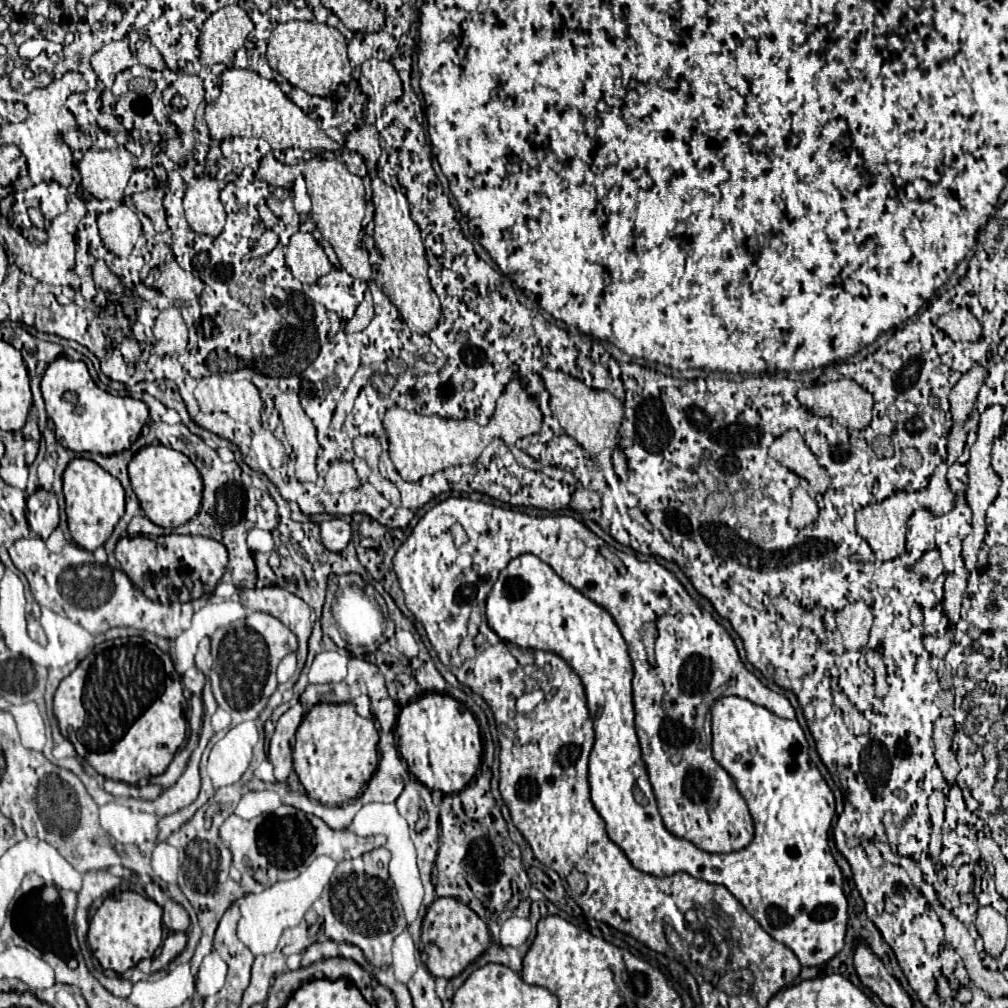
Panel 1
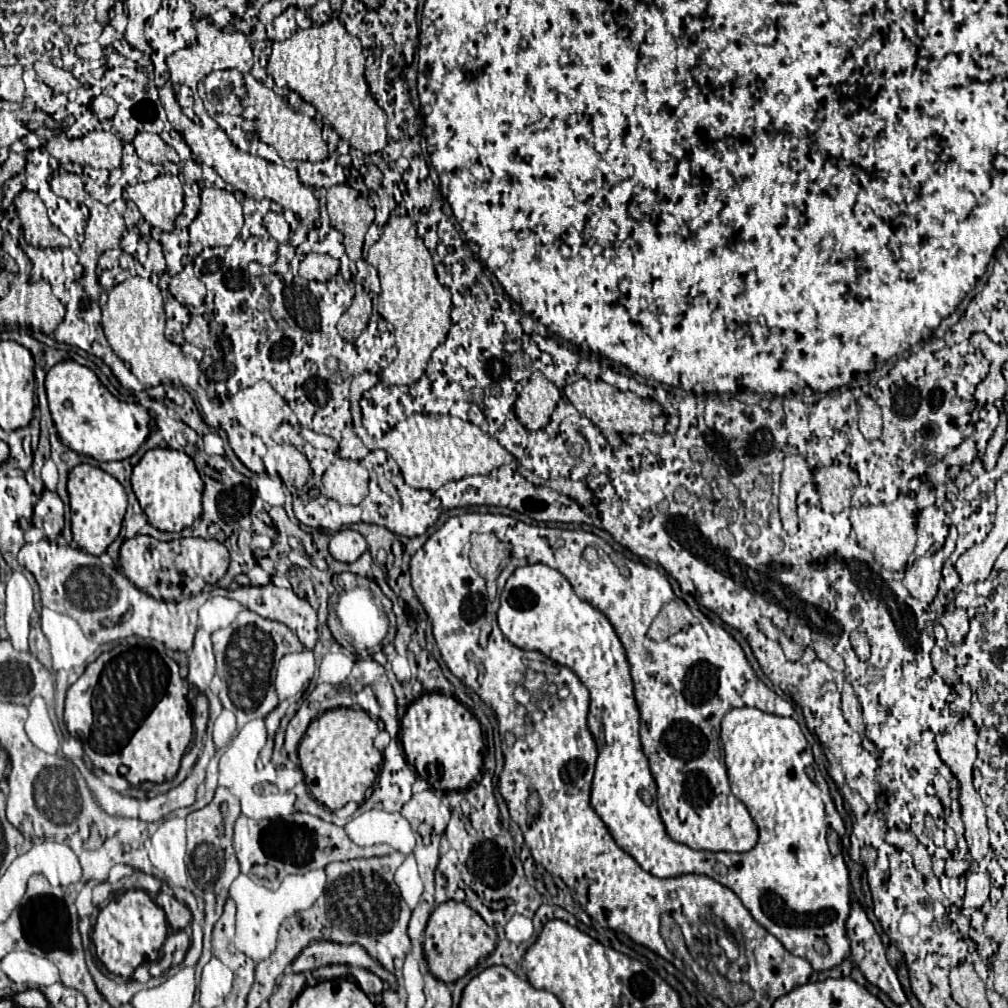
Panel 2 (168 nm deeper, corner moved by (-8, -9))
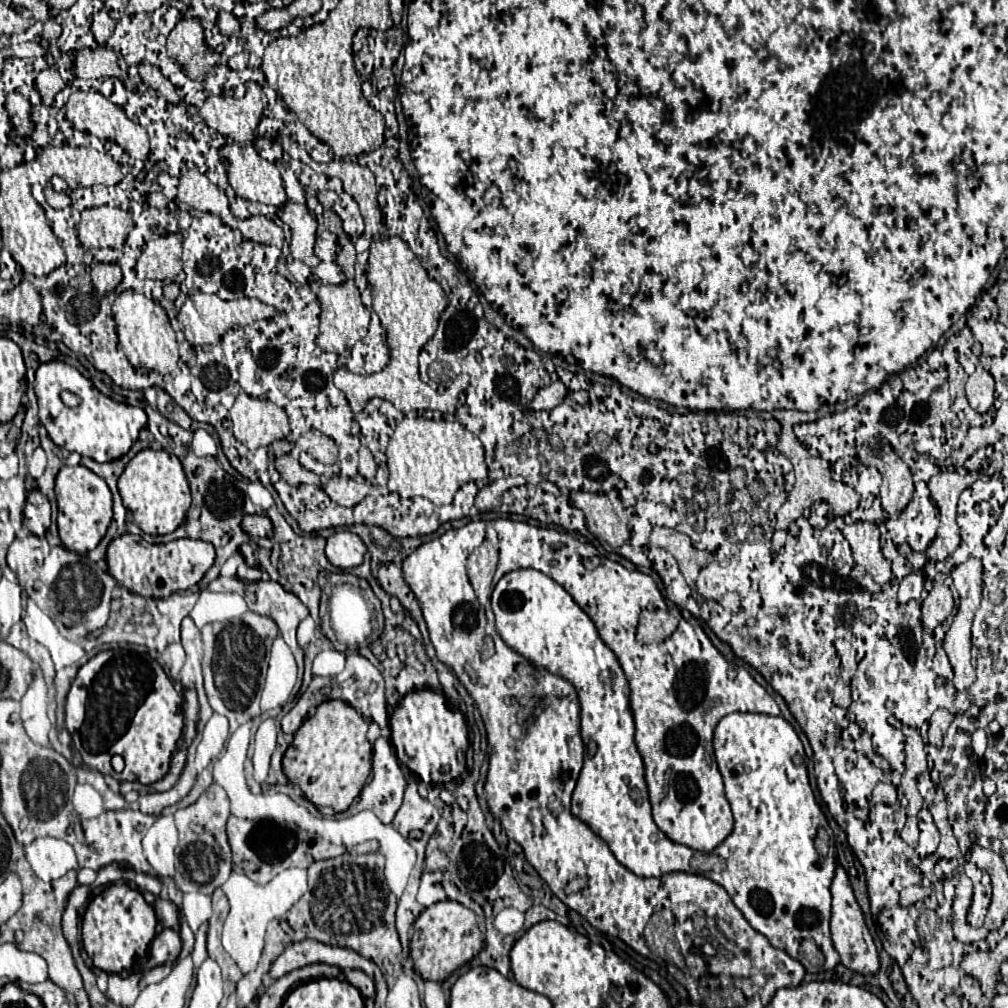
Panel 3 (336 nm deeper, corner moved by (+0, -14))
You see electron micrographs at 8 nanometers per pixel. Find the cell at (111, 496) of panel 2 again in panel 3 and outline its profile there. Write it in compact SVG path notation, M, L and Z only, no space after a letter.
M81 464L75 468L63 466L55 478L55 494L57 494L57 508L59 508L57 528L59 528L61 544L77 554L85 554L93 550L105 536L113 516L111 510L113 500L111 500L109 486L103 482L103 478L99 478L95 472L91 472Z

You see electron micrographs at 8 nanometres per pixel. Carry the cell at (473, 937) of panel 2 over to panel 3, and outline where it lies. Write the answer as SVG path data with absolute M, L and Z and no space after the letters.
M455 900L435 902L433 906L425 908L413 926L415 932L411 936L411 958L423 980L443 982L453 970L477 956L483 946L483 934L477 926L475 912Z

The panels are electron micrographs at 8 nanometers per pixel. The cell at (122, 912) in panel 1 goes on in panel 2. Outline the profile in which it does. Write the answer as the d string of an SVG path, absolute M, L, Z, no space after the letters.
M125 891L101 907L91 939L95 943L99 961L109 969L109 973L129 979L139 965L159 959L165 937L167 917L163 909L155 905L145 891Z

